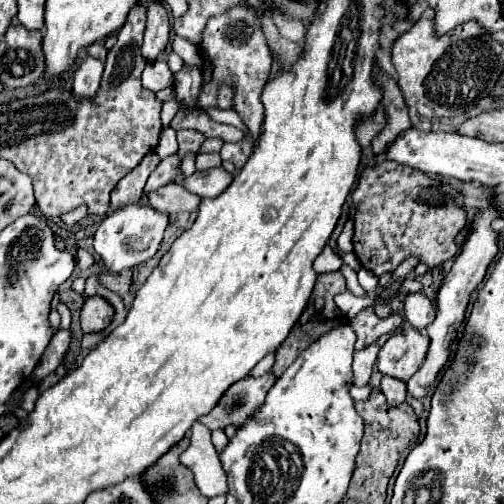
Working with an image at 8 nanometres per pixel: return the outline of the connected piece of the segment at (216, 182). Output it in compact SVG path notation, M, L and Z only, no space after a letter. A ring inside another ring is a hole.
M209 168L185 178L183 186L201 198L217 198L231 184L231 180L233 176L225 168Z

